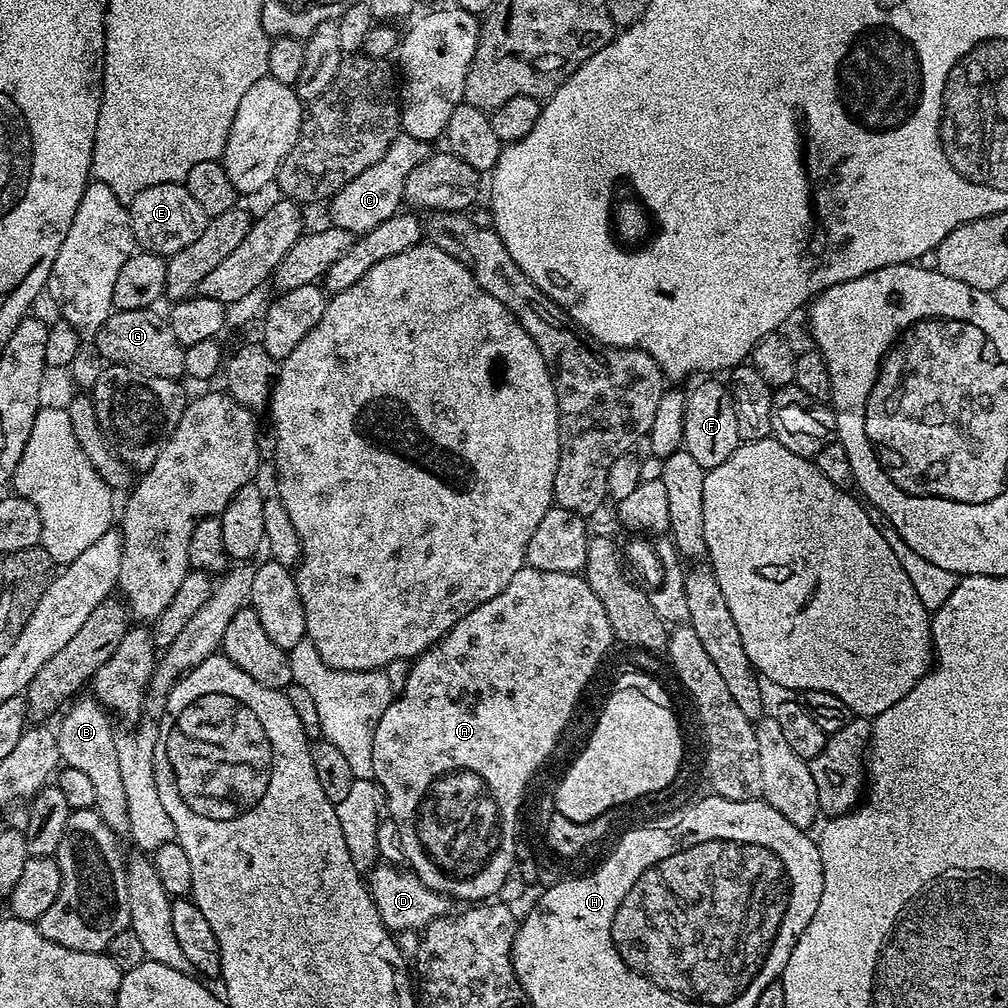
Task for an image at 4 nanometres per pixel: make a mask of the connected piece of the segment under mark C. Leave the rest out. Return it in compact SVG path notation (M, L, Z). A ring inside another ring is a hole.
M403 134L396 136L390 150L386 150L386 154L382 154L382 158L374 162L374 166L366 166L366 170L362 170L358 178L346 182L342 190L338 190L330 197L327 207L329 206L328 212L332 215L331 223L337 224L342 230L350 230L353 234L363 234L389 220L401 211L405 203L403 187L406 178L410 175L410 170L422 163L429 155L429 141Z

